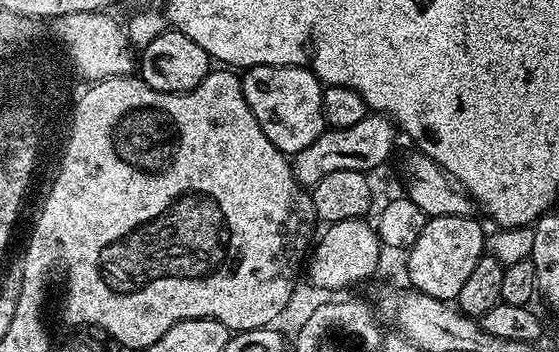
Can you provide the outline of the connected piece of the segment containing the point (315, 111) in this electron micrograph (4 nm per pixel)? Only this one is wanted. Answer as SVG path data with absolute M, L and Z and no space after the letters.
M253 65L243 70L240 86L250 111L254 111L254 119L258 119L258 127L266 131L266 139L278 151L294 155L324 133L325 86L310 70L299 69L297 65Z

